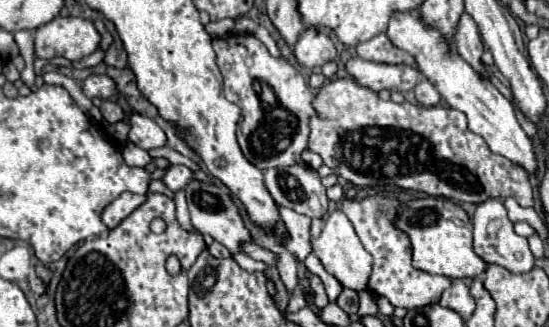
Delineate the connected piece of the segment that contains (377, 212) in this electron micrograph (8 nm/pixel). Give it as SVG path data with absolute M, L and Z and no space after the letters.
M381 194L367 196L363 200L343 198L341 210L347 214L351 224L355 226L357 236L361 238L365 250L373 256L373 270L369 276L369 290L385 296L393 306L401 306L405 310L421 308L427 304L435 304L443 290L451 284L451 278L433 276L421 270L415 270L411 264L411 242L409 236L395 226L397 212L401 208L401 200L387 198Z

